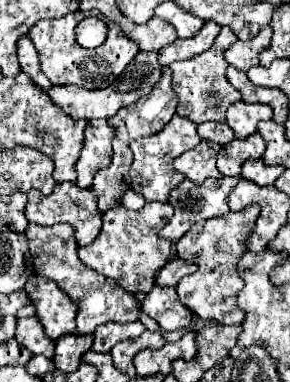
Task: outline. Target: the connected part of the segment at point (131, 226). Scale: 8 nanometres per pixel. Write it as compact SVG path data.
M147 201L145 207L137 211L127 209L125 205L111 207L111 211L103 213L103 227L97 239L87 247L79 247L81 261L93 271L115 279L125 291L149 293L151 287L155 285L157 273L169 261L171 241L161 239L157 231L163 229L171 213L173 207L169 203L155 203L155 201Z

